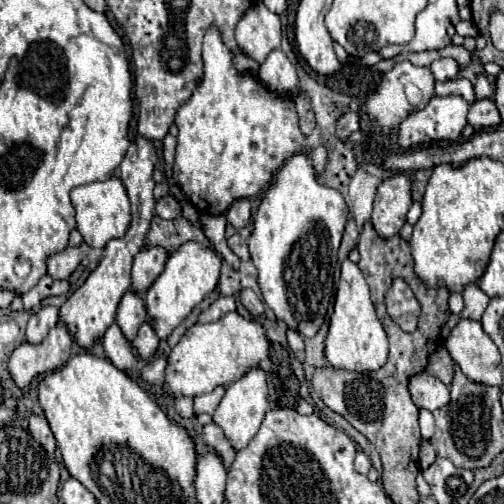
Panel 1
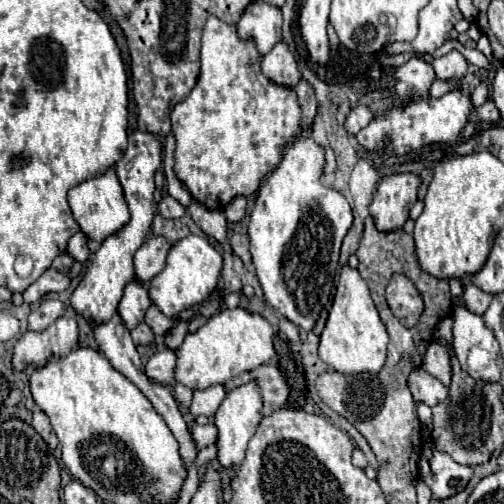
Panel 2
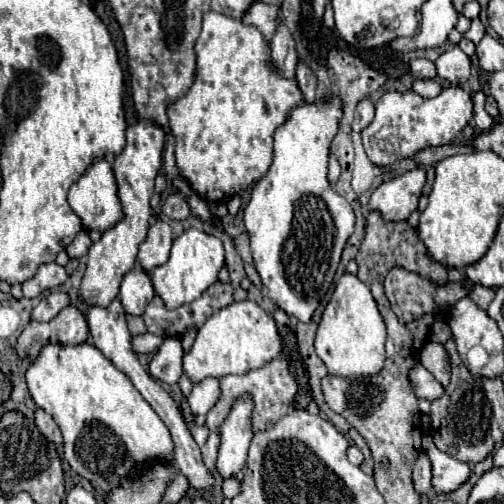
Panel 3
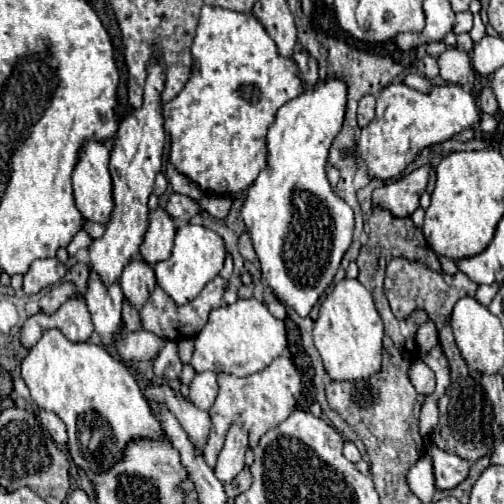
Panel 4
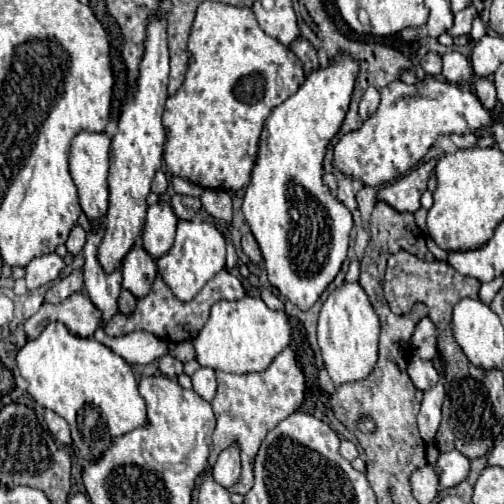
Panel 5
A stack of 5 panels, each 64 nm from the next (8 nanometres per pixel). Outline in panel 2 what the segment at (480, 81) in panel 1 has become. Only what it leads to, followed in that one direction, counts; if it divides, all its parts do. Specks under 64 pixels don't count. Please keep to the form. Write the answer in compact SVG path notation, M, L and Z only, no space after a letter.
M480 82L480 84L472 90L472 104L474 104L474 106L484 104L484 100L488 100L488 94L490 94L488 84L486 84L486 82Z

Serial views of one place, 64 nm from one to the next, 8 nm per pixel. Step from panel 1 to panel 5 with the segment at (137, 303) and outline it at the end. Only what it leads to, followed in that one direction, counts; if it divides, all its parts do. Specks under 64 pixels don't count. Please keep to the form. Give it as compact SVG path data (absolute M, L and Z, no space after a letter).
M136 246L122 264L122 288L132 292L136 298L144 298L156 278L156 262L144 252L142 246Z

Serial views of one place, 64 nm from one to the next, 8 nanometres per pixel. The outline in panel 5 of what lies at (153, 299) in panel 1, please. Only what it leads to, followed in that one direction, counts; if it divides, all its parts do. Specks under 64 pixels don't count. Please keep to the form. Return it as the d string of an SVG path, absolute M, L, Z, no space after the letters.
M180 220L172 250L166 256L162 256L156 262L156 266L158 274L162 276L164 284L172 290L172 294L180 302L190 302L202 290L202 286L224 268L224 262L226 262L226 240L216 230L216 226L206 222Z

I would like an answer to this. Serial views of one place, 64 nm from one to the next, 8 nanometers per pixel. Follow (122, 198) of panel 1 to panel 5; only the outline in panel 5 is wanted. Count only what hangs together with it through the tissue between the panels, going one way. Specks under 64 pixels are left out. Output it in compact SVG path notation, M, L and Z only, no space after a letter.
M80 132L72 142L70 174L78 188L82 212L90 220L102 220L108 212L108 154L110 154L110 138L106 134Z

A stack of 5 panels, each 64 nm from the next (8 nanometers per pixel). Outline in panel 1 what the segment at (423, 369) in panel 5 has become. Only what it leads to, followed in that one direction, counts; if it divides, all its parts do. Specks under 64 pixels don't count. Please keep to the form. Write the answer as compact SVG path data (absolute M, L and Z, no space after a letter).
M420 372L410 380L410 396L418 408L426 408L430 412L446 406L450 402L450 390L438 378L428 372Z

